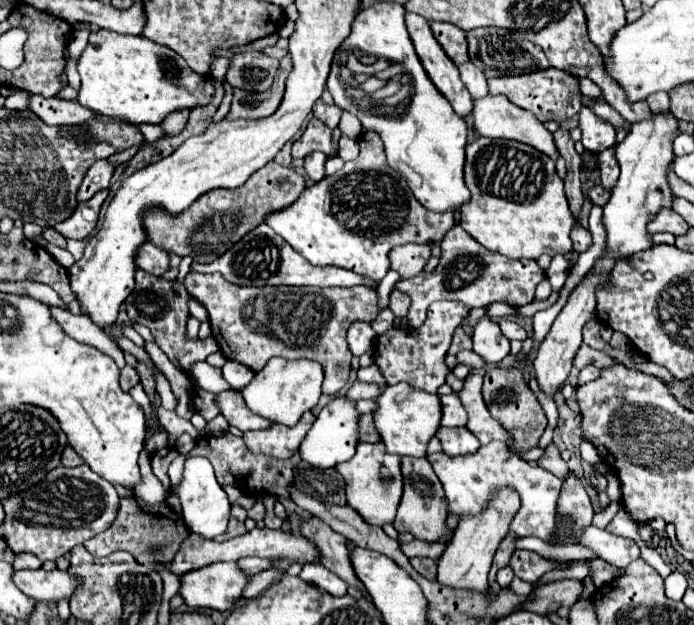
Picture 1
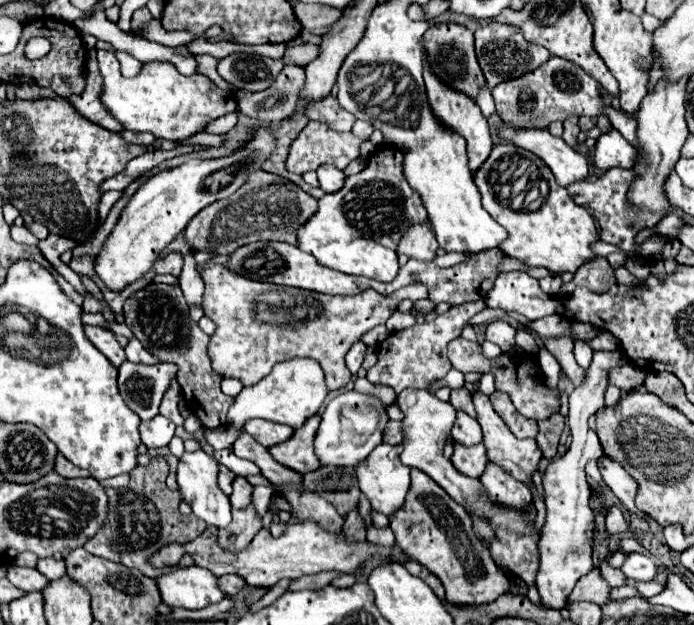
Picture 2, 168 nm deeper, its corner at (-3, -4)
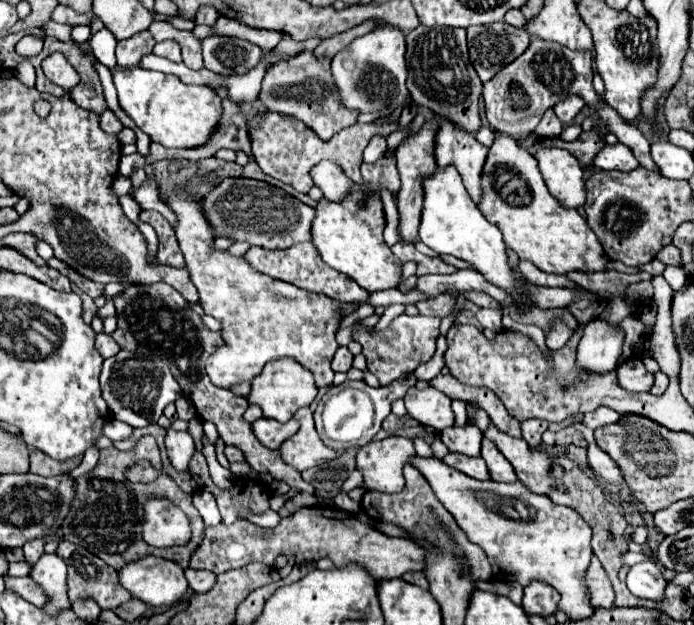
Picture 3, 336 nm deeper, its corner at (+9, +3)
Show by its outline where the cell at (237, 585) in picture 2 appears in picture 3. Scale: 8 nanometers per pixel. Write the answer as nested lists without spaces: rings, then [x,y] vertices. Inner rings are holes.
[[[186,568],[184,576],[186,576],[186,580],[188,580],[188,584],[190,584],[190,588],[194,592],[208,592],[216,582],[216,576],[212,572],[208,572],[208,570]]]

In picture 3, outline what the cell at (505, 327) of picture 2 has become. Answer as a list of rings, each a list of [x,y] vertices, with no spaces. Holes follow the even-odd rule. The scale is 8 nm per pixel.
[[[480,308],[476,312],[476,318],[482,328],[502,330],[502,310],[500,308]]]

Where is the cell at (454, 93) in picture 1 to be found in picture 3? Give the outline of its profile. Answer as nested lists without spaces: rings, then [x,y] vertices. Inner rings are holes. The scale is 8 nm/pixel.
[[[434,116],[438,124],[438,134],[436,134],[436,164],[438,166],[448,166],[452,164],[458,168],[458,174],[470,194],[470,198],[480,204],[482,198],[482,188],[480,188],[480,172],[484,168],[484,160],[488,154],[488,148],[482,146],[474,136],[458,128],[456,124],[442,120]]]

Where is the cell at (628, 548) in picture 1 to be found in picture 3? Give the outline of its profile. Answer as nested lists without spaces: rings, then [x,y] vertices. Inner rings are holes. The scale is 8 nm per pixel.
[[[640,562],[630,568],[626,578],[628,590],[644,600],[662,602],[666,598],[666,580],[654,562]]]

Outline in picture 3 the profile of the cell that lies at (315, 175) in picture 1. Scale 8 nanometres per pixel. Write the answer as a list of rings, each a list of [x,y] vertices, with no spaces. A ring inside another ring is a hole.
[[[320,162],[310,172],[314,184],[324,192],[326,200],[340,202],[348,192],[352,192],[352,180],[344,174],[344,170],[334,162]]]

